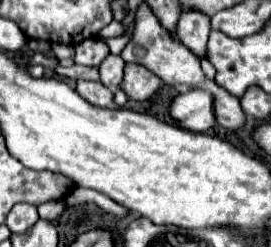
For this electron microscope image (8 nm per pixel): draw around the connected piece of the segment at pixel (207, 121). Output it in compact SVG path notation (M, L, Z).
M187 91L179 93L169 103L169 115L179 127L189 131L207 131L213 125L213 99L205 91Z

